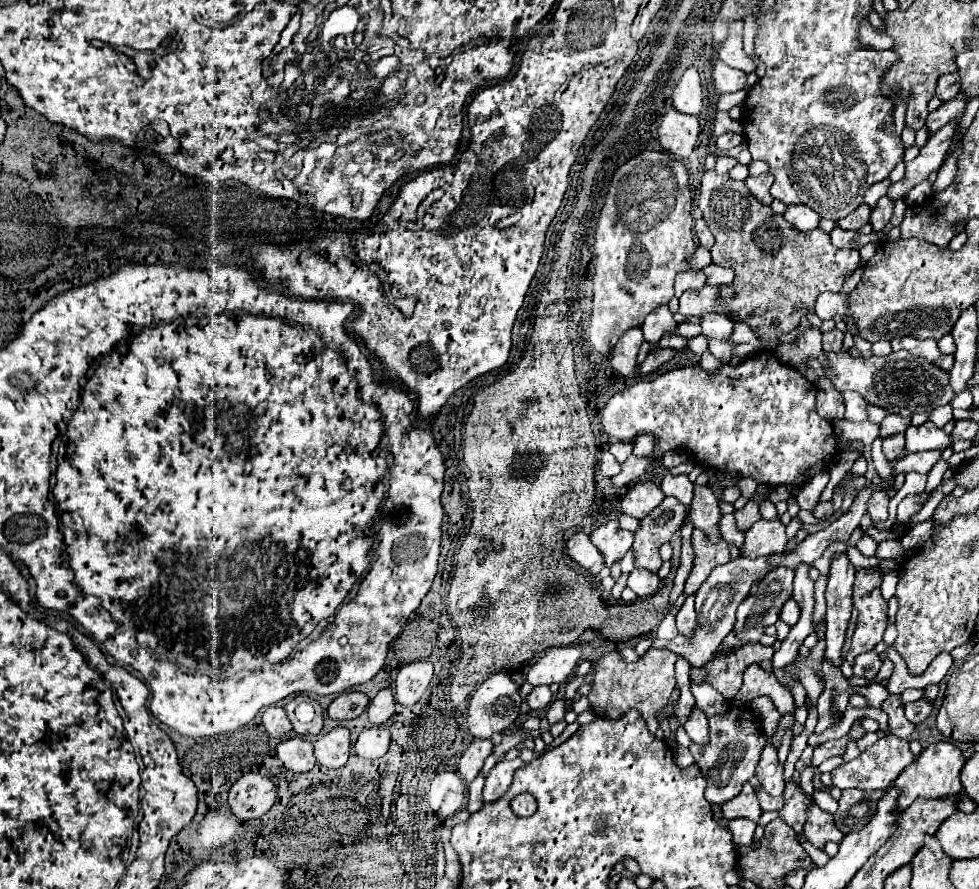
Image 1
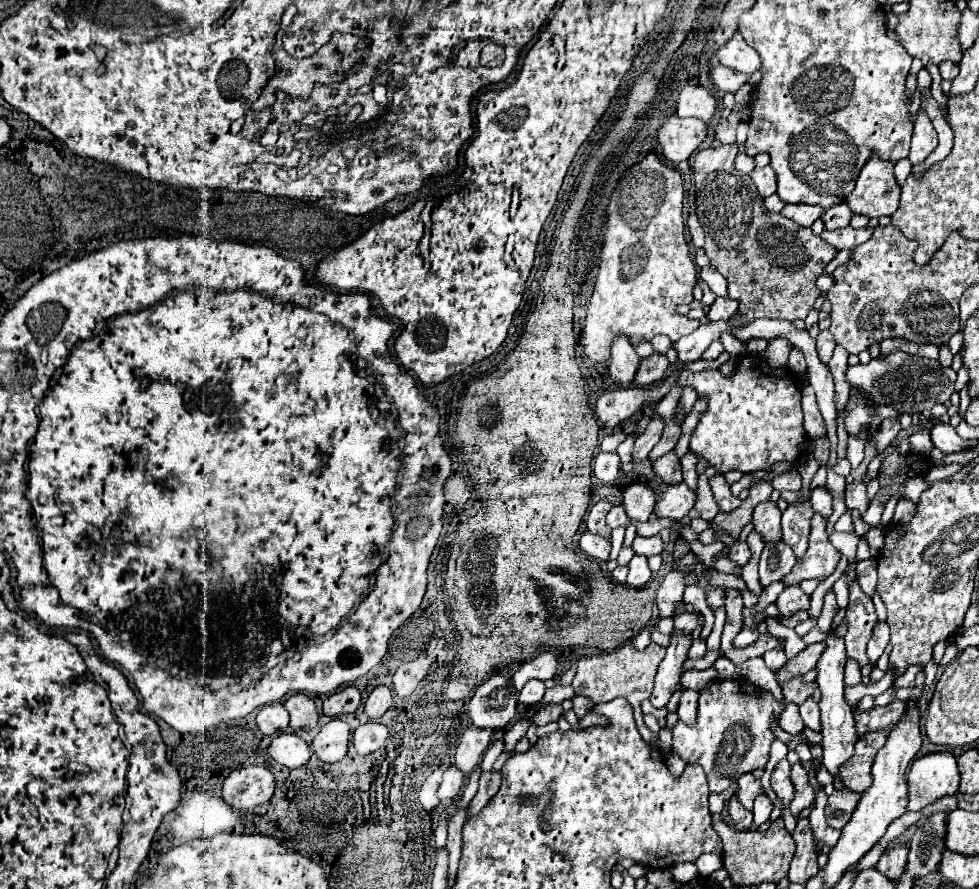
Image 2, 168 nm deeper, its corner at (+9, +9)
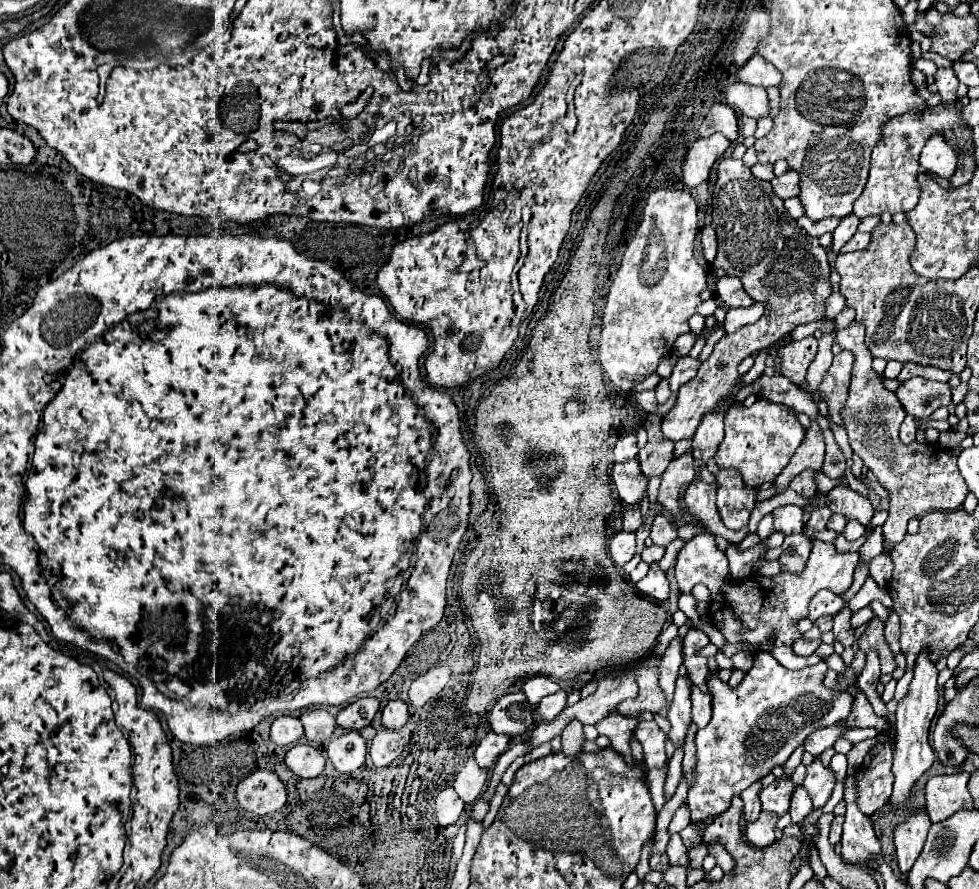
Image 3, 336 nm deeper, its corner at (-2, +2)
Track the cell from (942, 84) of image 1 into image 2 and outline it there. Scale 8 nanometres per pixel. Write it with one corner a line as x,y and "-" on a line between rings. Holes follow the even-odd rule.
944,60
944,62
940,62
940,74
942,74
942,78
944,80
954,80
956,76
958,76
958,64
954,64
954,62
950,62
950,60

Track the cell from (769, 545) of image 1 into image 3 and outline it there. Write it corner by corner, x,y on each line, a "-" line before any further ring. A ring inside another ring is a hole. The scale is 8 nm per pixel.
783,505
777,507
773,513
775,519
775,531
783,535
793,535
803,531
803,511
797,505

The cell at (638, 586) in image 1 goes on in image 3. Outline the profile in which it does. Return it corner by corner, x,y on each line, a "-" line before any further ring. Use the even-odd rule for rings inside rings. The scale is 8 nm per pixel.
651,563
649,573
635,585
643,595
655,597
657,601
663,601
669,597
669,581
665,573
659,569
657,563

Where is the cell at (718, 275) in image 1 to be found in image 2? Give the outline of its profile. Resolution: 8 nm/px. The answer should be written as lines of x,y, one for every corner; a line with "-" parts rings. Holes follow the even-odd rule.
704,266
704,268
700,268
700,278
710,286
710,290
712,290
716,296
728,296
726,278
724,278
714,266

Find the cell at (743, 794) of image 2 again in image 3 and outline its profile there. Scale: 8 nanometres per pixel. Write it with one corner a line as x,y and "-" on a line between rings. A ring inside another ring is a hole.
779,779
777,785
769,785
759,793
763,811
773,811
779,817
789,811
789,799
795,789
795,783
791,779

